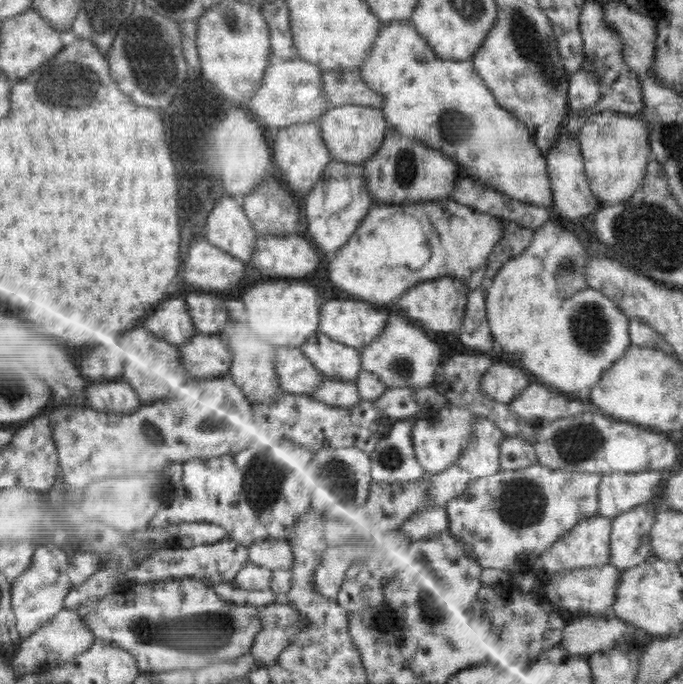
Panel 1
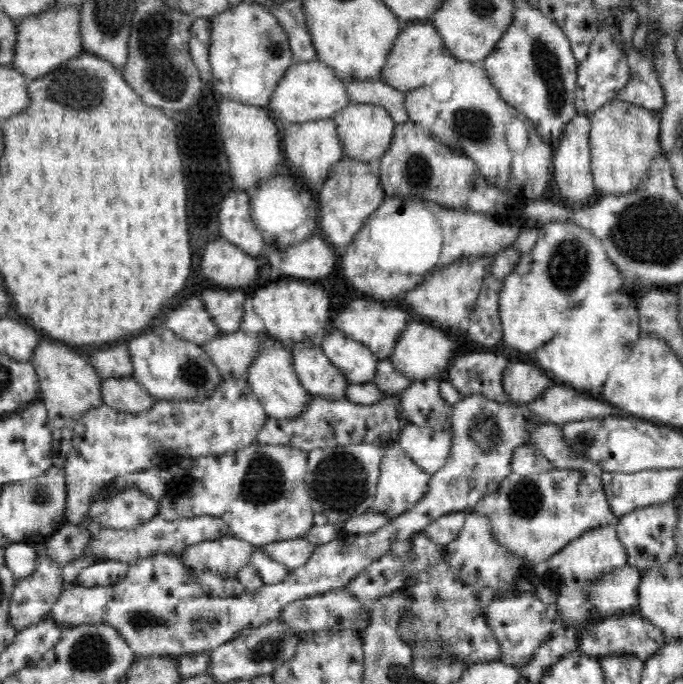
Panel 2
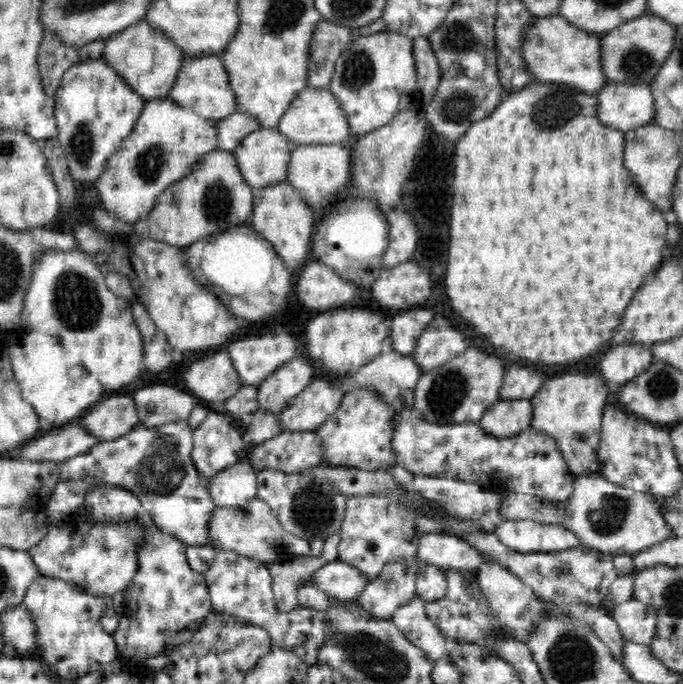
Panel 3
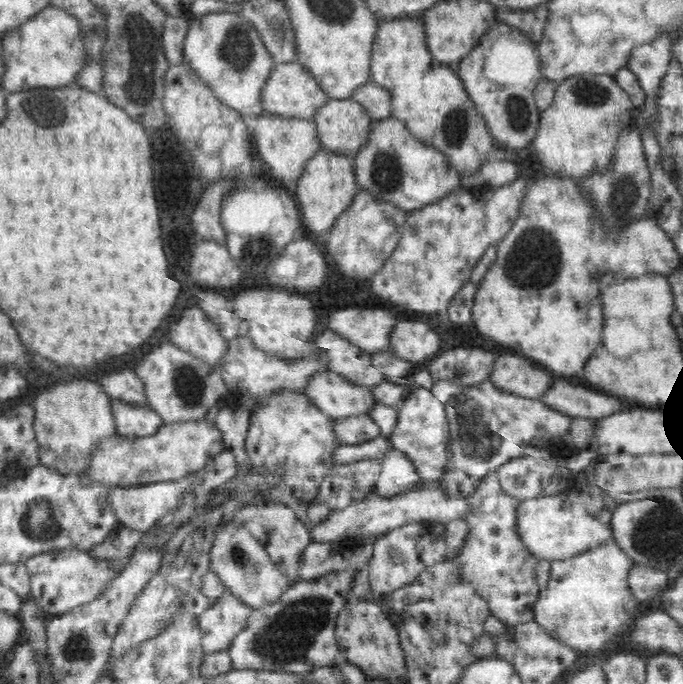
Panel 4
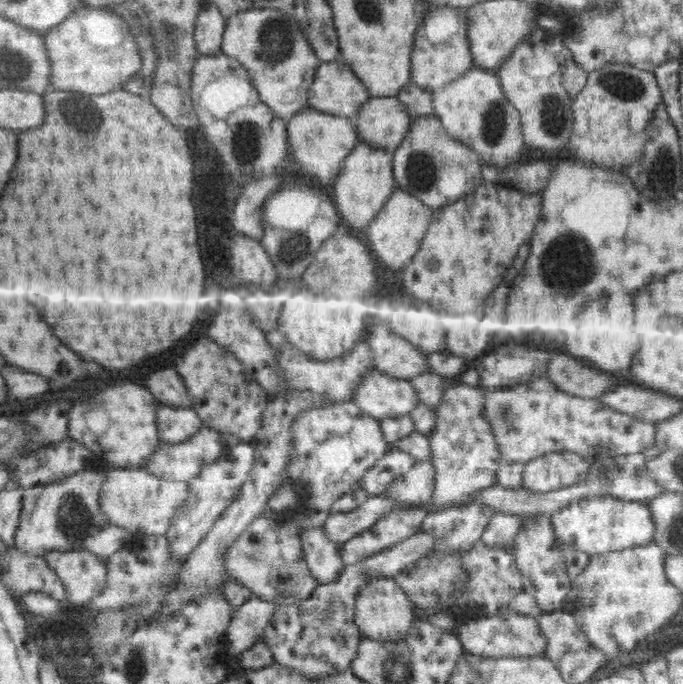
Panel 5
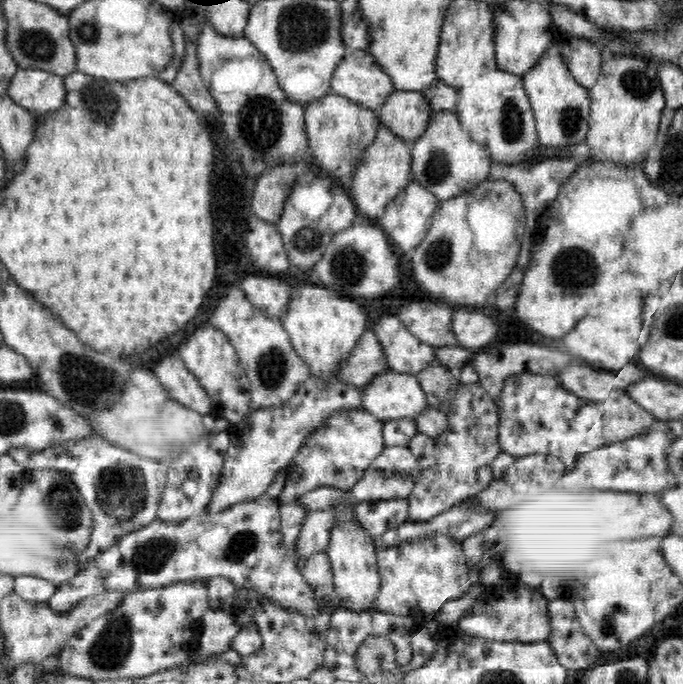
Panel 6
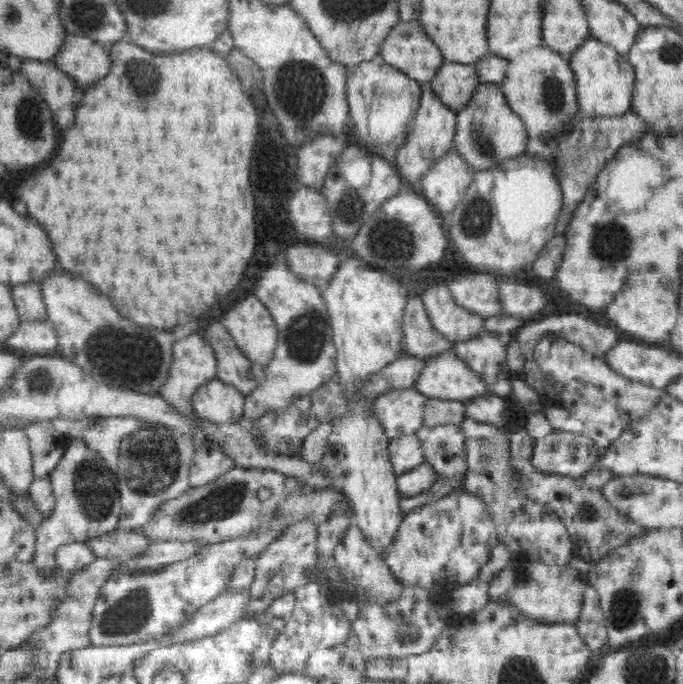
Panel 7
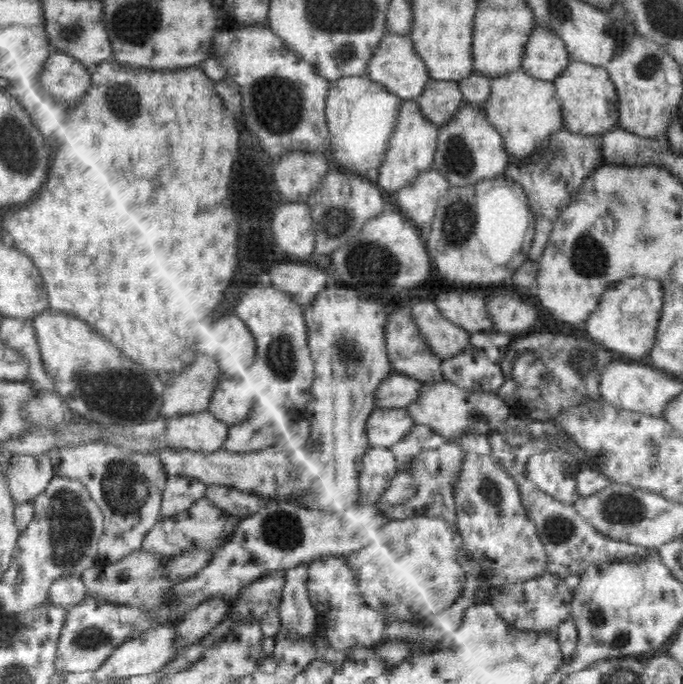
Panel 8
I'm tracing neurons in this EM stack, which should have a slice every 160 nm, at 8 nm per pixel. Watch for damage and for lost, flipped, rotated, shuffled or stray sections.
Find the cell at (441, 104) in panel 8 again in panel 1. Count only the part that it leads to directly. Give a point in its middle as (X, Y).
(353, 134)

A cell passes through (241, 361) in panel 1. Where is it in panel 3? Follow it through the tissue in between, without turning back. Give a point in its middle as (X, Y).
(357, 436)

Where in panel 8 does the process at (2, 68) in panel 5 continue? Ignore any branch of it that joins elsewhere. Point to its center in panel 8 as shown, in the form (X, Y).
(75, 25)

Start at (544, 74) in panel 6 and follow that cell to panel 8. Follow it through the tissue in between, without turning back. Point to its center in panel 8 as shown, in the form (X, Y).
(589, 99)

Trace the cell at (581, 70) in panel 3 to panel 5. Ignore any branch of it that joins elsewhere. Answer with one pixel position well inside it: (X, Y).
(77, 65)

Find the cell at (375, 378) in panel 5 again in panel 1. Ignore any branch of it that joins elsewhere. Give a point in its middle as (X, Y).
(296, 376)

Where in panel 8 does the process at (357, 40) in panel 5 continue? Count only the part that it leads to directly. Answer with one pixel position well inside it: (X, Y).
(445, 5)

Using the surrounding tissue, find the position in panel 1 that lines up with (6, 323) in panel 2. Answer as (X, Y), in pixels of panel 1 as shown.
(9, 325)

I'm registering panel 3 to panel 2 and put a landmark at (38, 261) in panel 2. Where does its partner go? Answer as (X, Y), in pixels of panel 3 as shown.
(606, 279)

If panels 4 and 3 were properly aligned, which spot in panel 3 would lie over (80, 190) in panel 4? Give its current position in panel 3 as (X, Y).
(518, 194)

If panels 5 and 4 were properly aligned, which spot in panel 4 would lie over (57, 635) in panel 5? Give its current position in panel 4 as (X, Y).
(30, 637)

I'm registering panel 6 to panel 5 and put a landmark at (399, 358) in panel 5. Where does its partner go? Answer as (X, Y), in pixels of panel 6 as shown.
(391, 355)

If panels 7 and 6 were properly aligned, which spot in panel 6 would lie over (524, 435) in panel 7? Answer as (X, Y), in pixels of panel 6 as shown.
(494, 459)

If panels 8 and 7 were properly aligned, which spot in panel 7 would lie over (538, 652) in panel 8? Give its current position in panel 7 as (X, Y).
(566, 630)

